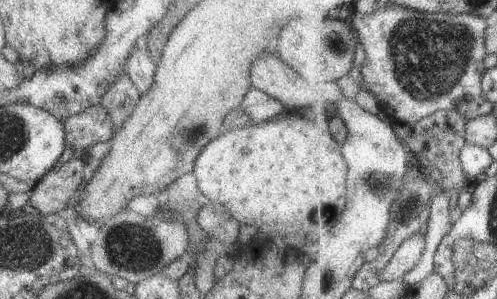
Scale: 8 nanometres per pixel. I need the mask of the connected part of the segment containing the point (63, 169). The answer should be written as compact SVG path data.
M77 156L46 171L26 192L30 205L42 217L60 212L83 181L83 164Z

